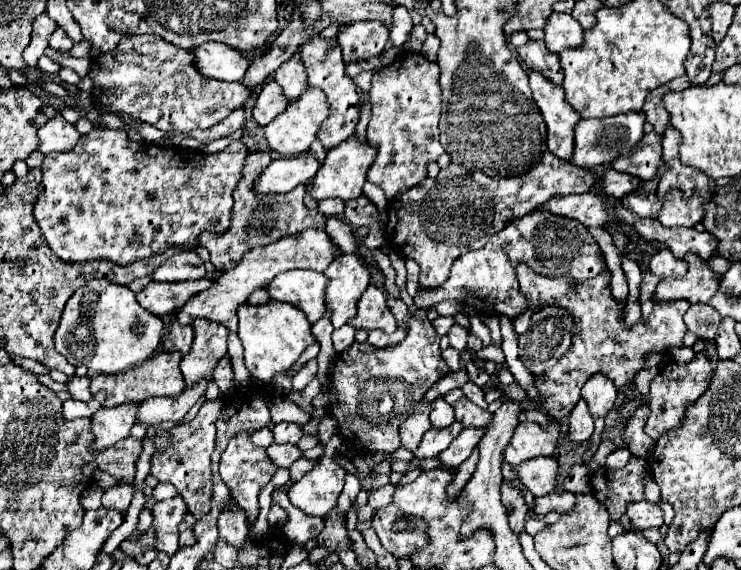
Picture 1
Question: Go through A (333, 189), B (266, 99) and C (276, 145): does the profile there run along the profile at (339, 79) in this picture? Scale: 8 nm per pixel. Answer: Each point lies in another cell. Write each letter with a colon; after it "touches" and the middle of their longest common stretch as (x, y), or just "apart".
A: touches (340, 143)
B: apart
C: touches (326, 104)

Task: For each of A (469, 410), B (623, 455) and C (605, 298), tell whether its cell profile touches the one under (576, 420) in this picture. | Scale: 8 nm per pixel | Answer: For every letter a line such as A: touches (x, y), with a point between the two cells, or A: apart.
A: apart
B: apart
C: touches (574, 407)

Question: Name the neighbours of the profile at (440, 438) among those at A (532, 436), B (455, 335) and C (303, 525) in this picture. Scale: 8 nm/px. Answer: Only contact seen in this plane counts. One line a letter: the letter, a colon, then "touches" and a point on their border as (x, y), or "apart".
A: apart
B: apart
C: apart

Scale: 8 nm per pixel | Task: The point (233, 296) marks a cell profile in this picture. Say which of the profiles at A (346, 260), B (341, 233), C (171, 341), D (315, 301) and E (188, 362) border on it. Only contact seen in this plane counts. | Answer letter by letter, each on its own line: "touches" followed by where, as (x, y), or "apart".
A: touches (330, 262)
B: touches (332, 241)
C: touches (179, 320)
D: touches (294, 269)
E: touches (211, 320)

